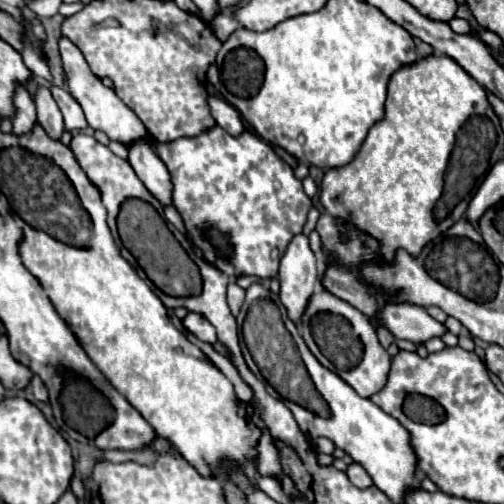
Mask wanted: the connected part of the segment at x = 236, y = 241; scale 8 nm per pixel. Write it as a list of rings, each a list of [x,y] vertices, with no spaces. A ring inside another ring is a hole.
[[[214,126],[196,138],[178,138],[174,142],[156,146],[160,160],[166,166],[170,162],[170,176],[174,184],[174,206],[184,218],[186,237],[191,244],[196,244],[202,251],[203,258],[210,264],[217,263],[216,250],[212,244],[208,244],[208,240],[202,238],[202,232],[208,228],[218,228],[218,232],[224,234],[224,238],[232,248],[232,260],[228,260],[230,276],[248,274],[260,278],[274,278],[278,274],[280,256],[284,254],[288,242],[298,232],[302,232],[302,226],[306,224],[306,214],[312,206],[304,188],[302,186],[296,188],[296,184],[302,184],[302,180],[296,178],[294,170],[260,136],[252,132],[230,136],[220,126]]]

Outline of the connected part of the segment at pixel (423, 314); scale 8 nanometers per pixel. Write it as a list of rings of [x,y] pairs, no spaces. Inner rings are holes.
[[[390,302],[380,308],[380,312],[370,318],[374,330],[388,328],[388,332],[396,340],[410,340],[414,344],[424,344],[434,336],[442,336],[446,332],[444,324],[436,322],[426,308],[408,304],[408,302]]]

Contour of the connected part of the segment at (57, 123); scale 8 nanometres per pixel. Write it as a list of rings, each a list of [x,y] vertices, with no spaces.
[[[38,88],[36,94],[36,108],[38,108],[38,124],[44,128],[44,132],[48,132],[48,138],[52,140],[60,140],[64,128],[64,120],[62,120],[62,112],[58,108],[58,104],[54,102],[52,94],[48,88]]]

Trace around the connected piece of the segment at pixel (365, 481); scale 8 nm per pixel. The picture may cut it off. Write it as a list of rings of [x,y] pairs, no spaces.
[[[350,464],[348,466],[348,478],[350,478],[350,482],[354,484],[354,486],[358,486],[358,488],[370,488],[372,486],[372,478],[368,476],[368,472],[360,466],[360,464]]]

